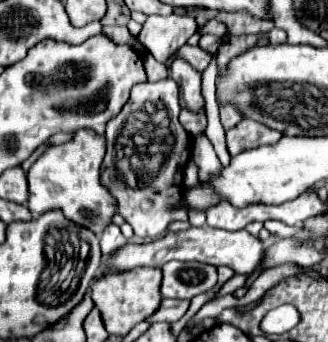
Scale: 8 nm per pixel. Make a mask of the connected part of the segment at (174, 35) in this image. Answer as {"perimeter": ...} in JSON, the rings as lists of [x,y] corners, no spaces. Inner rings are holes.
{"perimeter":[[[147,16],[139,42],[153,54],[157,62],[165,62],[195,34],[197,22],[191,16]]]}

